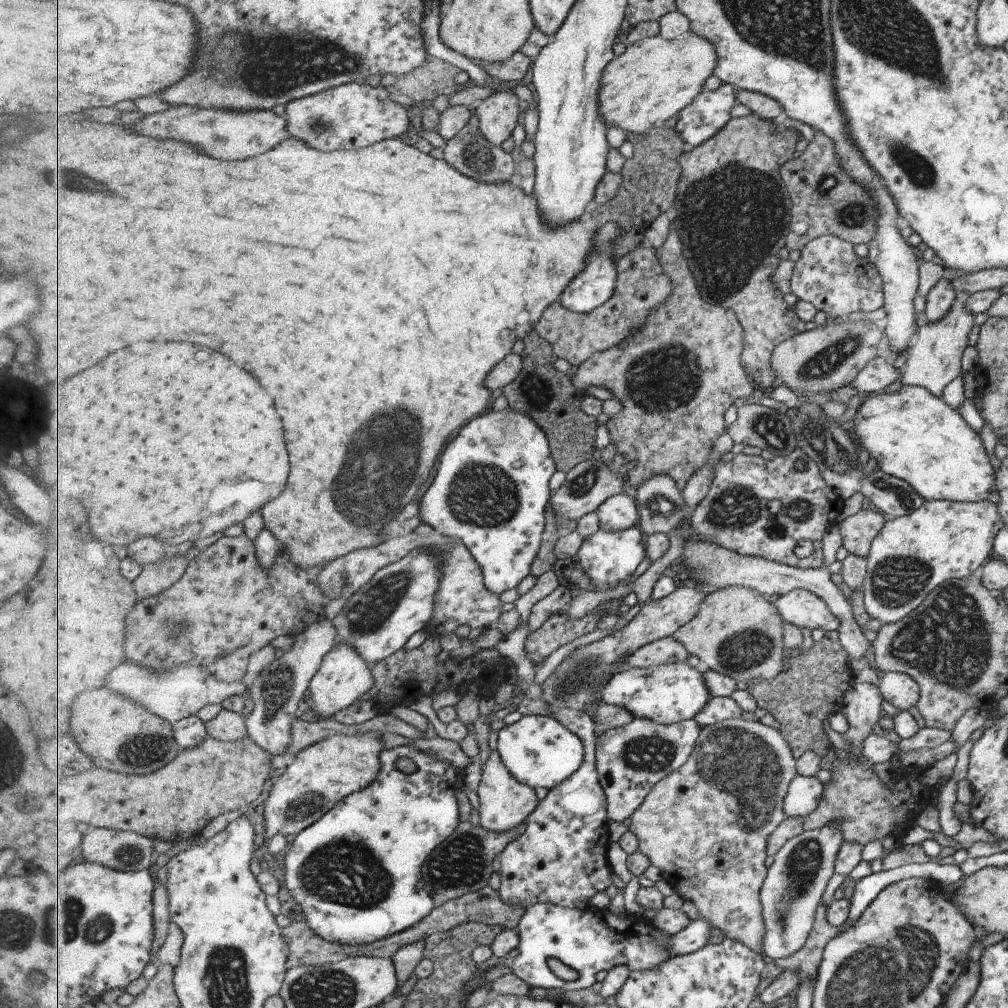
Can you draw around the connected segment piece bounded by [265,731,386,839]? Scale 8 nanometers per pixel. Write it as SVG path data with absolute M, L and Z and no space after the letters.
M369 731L364 734L341 734L327 738L310 748L293 756L280 776L278 782L270 787L270 797L266 801L266 839L271 839L278 832L285 836L294 834L296 837L323 819L339 802L351 794L366 790L375 780L379 779L383 771L383 752L386 742L380 732Z

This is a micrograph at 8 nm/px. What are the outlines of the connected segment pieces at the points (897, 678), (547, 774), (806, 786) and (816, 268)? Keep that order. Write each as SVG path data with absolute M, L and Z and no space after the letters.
M898 671L885 672L879 691L886 702L901 711L912 708L919 701L918 683L907 674Z
M528 715L519 723L503 728L499 732L498 750L514 776L536 790L560 786L586 762L586 745L582 738L550 715Z
M799 775L788 788L785 811L789 817L806 818L819 807L819 800L826 790L817 777L805 777Z
M822 235L802 250L796 263L791 290L800 299L812 302L819 313L837 320L852 312L874 312L885 303L880 273L866 257L858 257L852 243L834 235Z

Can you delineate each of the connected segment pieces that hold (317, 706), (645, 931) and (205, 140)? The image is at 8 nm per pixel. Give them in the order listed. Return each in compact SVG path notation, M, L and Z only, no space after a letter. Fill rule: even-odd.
M351 644L336 645L325 658L318 674L311 682L308 695L308 706L322 713L322 720L328 720L336 712L351 707L360 701L367 692L375 688L377 683L373 666L362 655L361 652Z
M538 903L525 911L519 931L522 937L520 954L514 959L514 973L520 975L528 984L534 987L549 989L584 990L592 988L598 982L598 974L602 970L614 970L616 966L628 966L631 971L649 971L658 968L663 962L670 960L673 954L667 944L670 936L658 929L654 921L627 915L619 917L610 909L568 908L562 905ZM550 958L558 958L569 968L575 970L579 977L575 981L566 981L558 978L550 966Z
M178 105L168 111L146 116L134 124L134 129L154 138L190 143L194 148L200 148L200 152L208 152L220 160L246 160L275 149L286 139L292 138L287 124L287 118L278 116L273 109L237 111L226 107Z

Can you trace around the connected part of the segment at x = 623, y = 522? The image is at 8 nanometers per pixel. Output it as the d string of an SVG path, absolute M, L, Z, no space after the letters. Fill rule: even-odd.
M623 493L608 499L597 513L600 515L601 530L609 533L639 526L642 516L635 496Z

